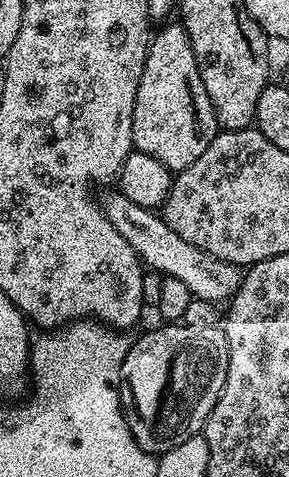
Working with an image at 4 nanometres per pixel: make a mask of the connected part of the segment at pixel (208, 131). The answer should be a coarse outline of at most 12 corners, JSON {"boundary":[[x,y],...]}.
{"boundary":[[188,33],[148,47],[132,143],[179,171],[218,122]]}

